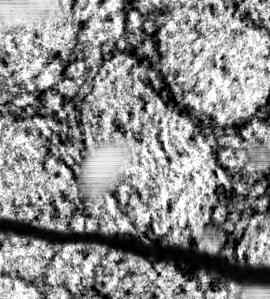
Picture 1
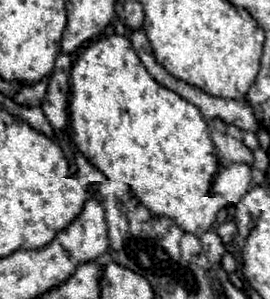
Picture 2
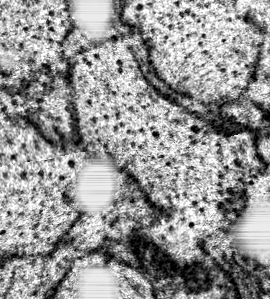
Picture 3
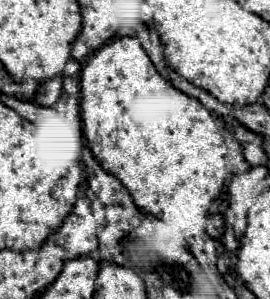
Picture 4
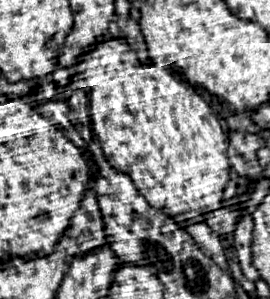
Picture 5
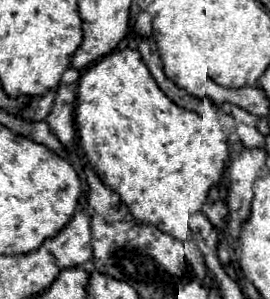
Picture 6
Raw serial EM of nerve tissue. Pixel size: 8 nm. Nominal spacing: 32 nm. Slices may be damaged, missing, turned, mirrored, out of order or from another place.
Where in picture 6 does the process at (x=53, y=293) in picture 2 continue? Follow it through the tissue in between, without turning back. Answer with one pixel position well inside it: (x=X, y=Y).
(x=66, y=298)

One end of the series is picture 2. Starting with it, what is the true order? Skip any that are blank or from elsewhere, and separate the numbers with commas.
2, 6, 4, 3, 1, 5

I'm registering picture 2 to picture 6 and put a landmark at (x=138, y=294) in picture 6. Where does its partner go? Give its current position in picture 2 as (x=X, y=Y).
(x=152, y=285)

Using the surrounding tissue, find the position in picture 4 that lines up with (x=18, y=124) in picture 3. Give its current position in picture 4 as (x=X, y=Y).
(x=30, y=129)

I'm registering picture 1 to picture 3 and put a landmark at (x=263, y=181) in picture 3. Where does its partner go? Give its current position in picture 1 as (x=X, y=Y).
(x=242, y=199)

